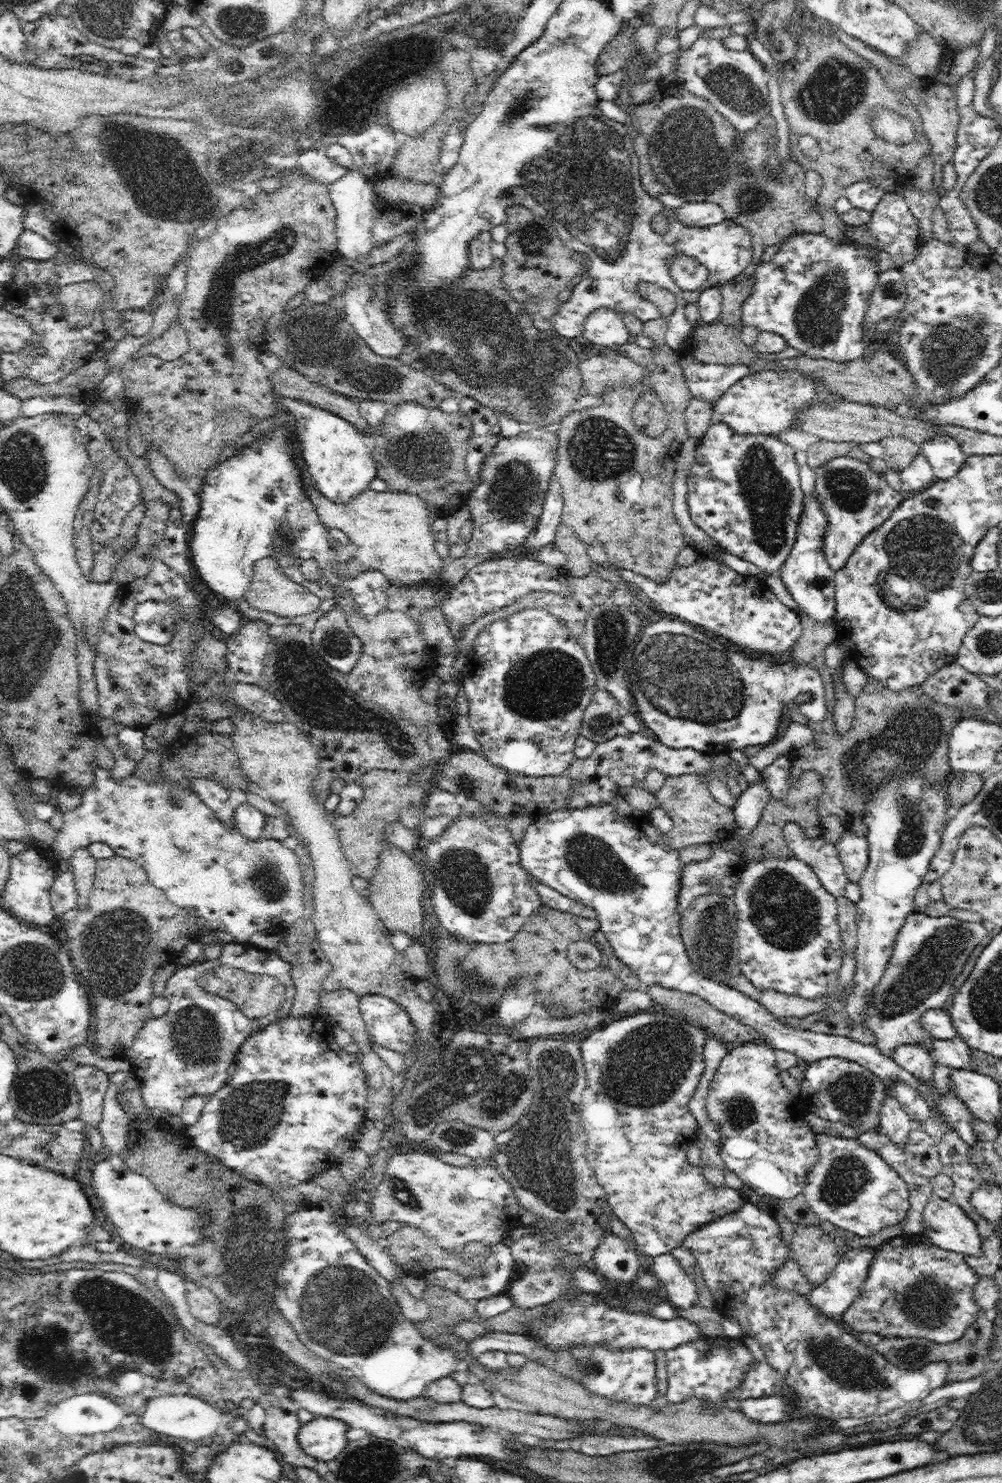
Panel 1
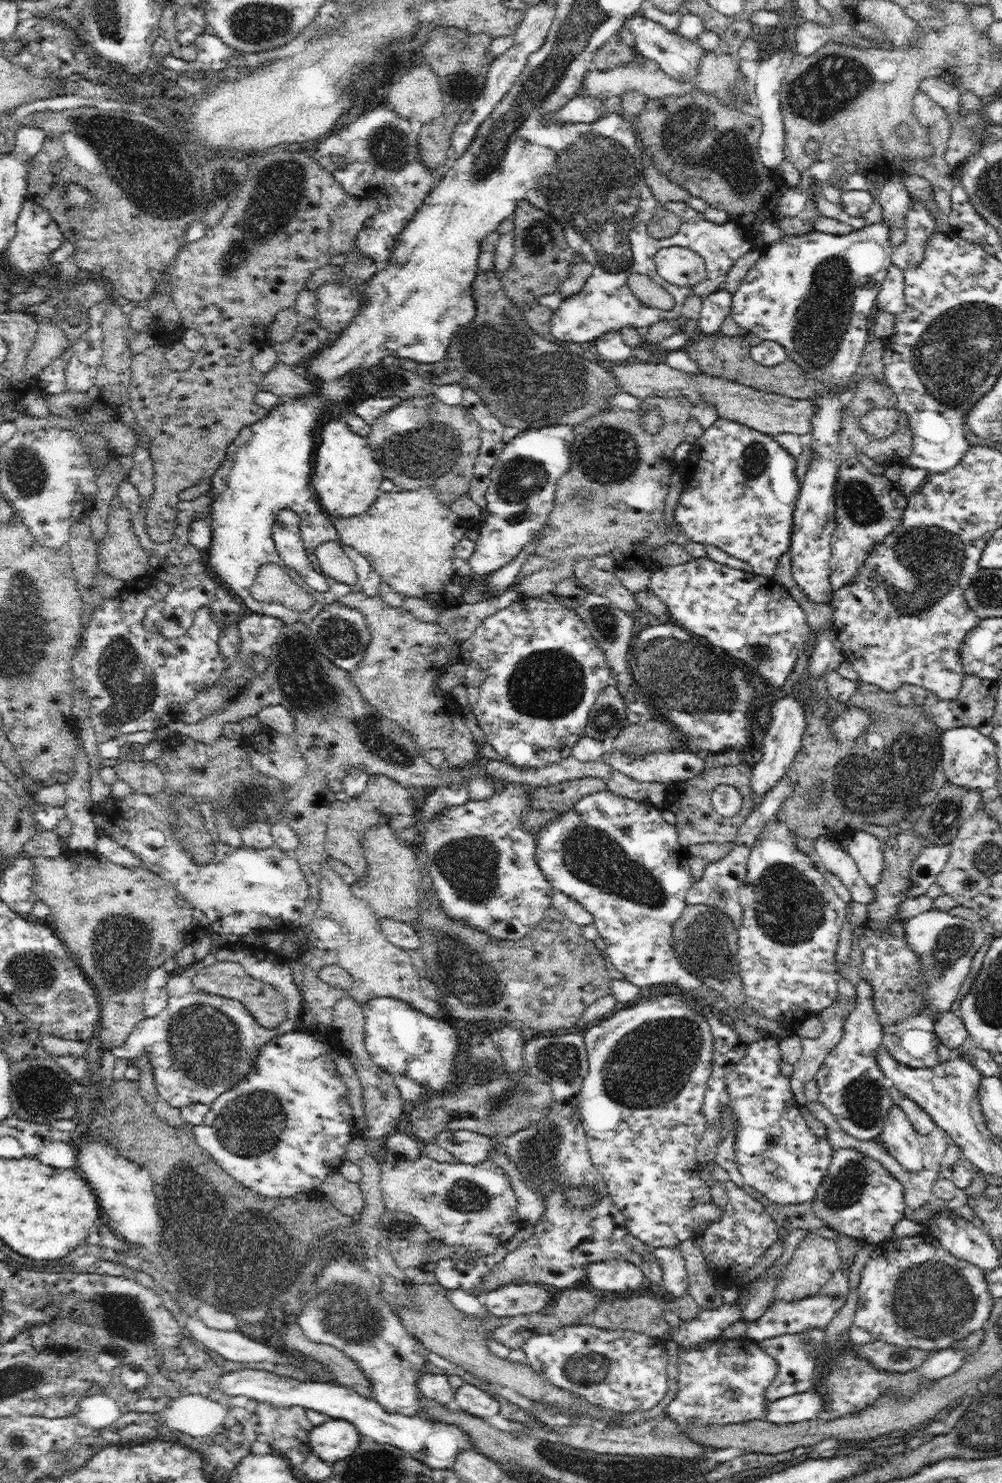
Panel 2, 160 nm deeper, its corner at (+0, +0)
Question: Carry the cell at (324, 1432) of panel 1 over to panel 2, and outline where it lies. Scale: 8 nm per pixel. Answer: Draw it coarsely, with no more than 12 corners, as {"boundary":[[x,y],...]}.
{"boundary":[[344,1419],[309,1432],[311,1452],[335,1463],[358,1450],[362,1436]]}

